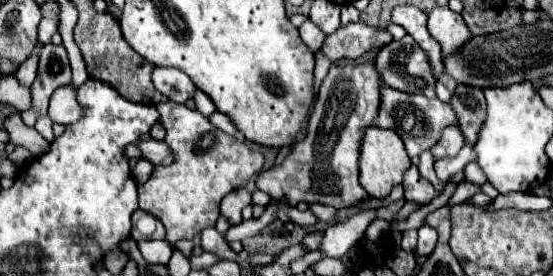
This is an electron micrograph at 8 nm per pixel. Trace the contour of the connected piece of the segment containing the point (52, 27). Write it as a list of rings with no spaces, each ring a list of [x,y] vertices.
[[[43,17],[39,23],[39,41],[49,43],[51,35],[57,31],[57,21],[53,17]]]

